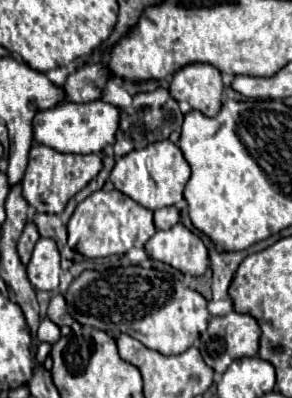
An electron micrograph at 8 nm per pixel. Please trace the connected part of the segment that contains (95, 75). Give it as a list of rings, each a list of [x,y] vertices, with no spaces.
[[[84,65],[76,73],[68,75],[62,91],[64,91],[64,101],[74,101],[74,103],[88,103],[100,99],[106,81],[110,79],[110,73],[106,65]]]

